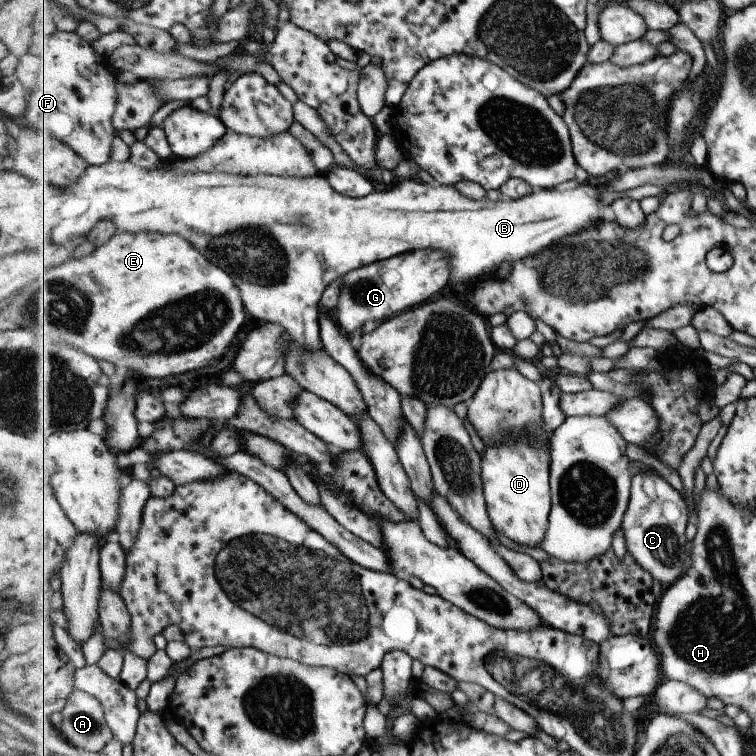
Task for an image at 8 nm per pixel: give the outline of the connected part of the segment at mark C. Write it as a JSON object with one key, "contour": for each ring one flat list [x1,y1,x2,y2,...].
{"contour":[[641,472,633,477,632,496,622,523,627,548,637,564,653,573,653,578,661,580,666,587,685,576,693,564,692,545,685,536,689,515,681,492,677,492,661,476,655,472]]}

